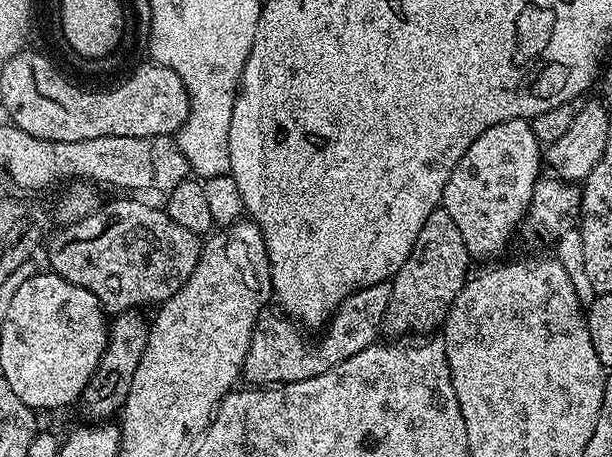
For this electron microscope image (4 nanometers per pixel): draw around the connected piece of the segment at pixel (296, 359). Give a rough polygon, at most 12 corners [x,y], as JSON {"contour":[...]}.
{"contour":[[392,285],[366,286],[312,345],[297,321],[256,320],[243,379],[314,378],[381,339]]}

